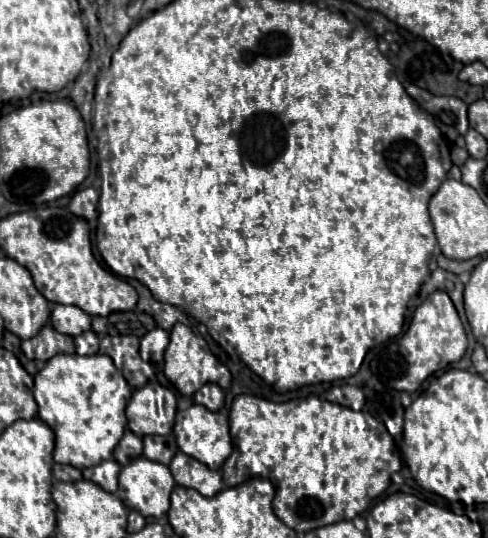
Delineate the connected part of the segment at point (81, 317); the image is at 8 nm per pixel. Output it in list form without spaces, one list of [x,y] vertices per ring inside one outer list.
[[[55,305],[51,311],[51,325],[59,333],[75,337],[91,329],[91,315],[75,305]]]

